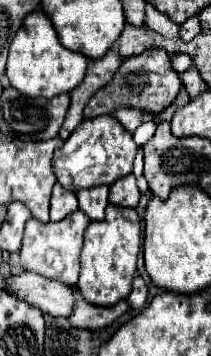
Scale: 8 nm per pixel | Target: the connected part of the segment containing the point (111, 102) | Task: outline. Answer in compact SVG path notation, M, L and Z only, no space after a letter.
M157 48L147 50L139 56L123 60L115 78L105 88L97 90L97 94L87 102L85 118L97 118L103 114L113 114L117 108L137 108L137 110L159 114L175 102L181 86L183 84L181 84L179 74L171 68L169 54L165 54L163 50L157 50Z

